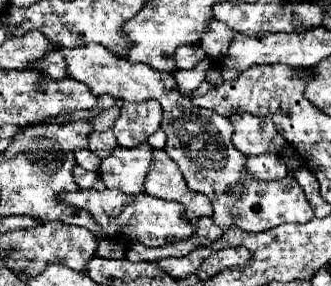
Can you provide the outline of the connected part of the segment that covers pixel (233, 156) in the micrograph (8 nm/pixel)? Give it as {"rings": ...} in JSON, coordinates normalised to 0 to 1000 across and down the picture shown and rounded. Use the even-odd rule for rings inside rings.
{"rings":[[[160,150],[166,178],[184,178],[202,220],[202,255],[221,276],[239,276],[251,290],[263,290],[275,304],[275,318],[287,332],[341,332],[360,339],[372,353],[438,353],[438,346],[474,346],[492,374],[492,458],[505,465],[505,542],[535,570],[541,598],[553,605],[565,647],[577,668],[601,668],[619,675],[637,710],[644,710],[644,773],[656,794],[668,794],[674,808],[716,787],[734,808],[807,808],[819,794],[837,794],[849,780],[921,780],[934,766],[946,766],[946,731],[921,696],[915,661],[903,654],[903,640],[885,619],[861,619],[843,633],[813,633],[813,640],[770,640],[740,654],[740,668],[728,668],[728,605],[740,598],[740,542],[728,542],[704,500],[698,500],[698,472],[704,472],[704,444],[692,430],[686,409],[668,409],[631,381],[607,381],[589,374],[565,339],[541,332],[523,304],[529,304],[529,276],[523,255],[492,255],[492,248],[462,248],[450,227],[432,220],[384,220],[353,206],[341,185],[317,178],[317,164],[275,150],[257,164],[172,164],[172,150]]]}

